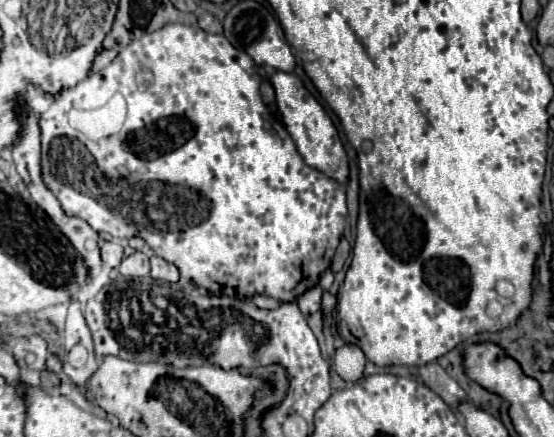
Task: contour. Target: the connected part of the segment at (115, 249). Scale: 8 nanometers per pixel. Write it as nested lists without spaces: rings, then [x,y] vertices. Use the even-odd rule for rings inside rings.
[[[103,242],[103,248],[101,248],[101,254],[103,254],[103,262],[111,268],[119,266],[121,260],[123,260],[123,248],[115,242]]]

